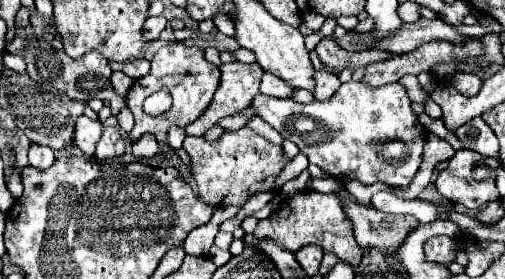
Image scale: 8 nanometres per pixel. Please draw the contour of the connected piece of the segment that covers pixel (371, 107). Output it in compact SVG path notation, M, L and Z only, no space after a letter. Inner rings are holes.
M346 82L326 102L298 104L258 94L252 108L286 140L292 140L302 154L332 178L342 182L358 180L362 184L382 182L386 186L406 190L422 164L426 128L410 108L410 98L402 84L382 88L366 88L362 82ZM302 118L312 122L312 128L302 132Z

